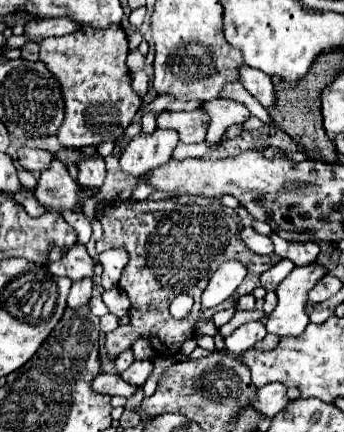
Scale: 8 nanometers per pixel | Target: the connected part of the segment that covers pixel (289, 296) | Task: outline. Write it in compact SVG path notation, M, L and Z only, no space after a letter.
M301 265L295 267L275 289L279 297L279 305L269 315L265 327L269 333L275 333L279 337L285 335L297 335L303 333L303 329L309 325L309 315L305 313L307 305L307 293L309 289L325 275L323 265Z

